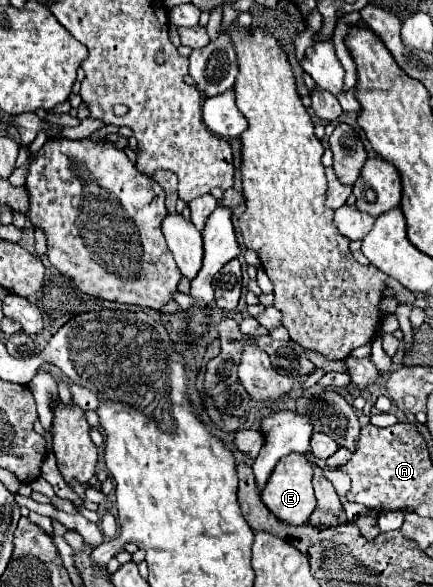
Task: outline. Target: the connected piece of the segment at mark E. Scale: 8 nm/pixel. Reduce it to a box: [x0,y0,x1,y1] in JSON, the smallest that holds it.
[261,453,317,525]

